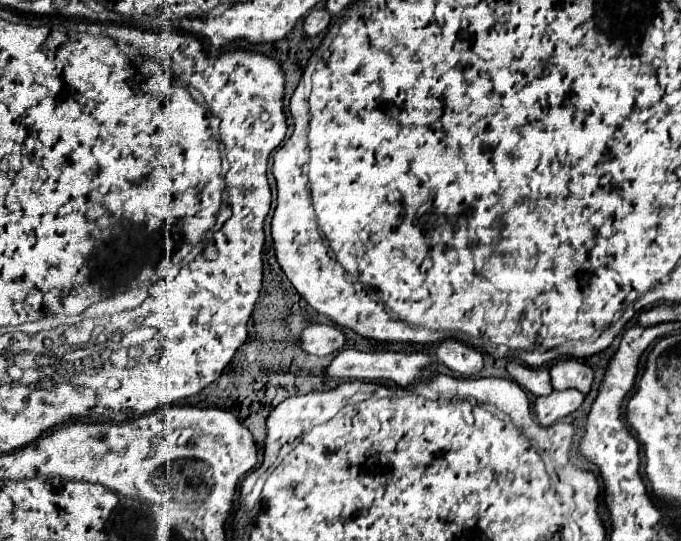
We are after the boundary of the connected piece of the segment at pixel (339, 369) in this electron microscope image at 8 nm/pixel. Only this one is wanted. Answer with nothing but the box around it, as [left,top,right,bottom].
[325,349,431,387]

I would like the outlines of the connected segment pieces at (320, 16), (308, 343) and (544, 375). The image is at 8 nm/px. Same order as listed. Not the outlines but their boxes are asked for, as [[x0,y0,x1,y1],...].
[[303,9,331,37],[301,325,345,357],[507,359,553,397]]

